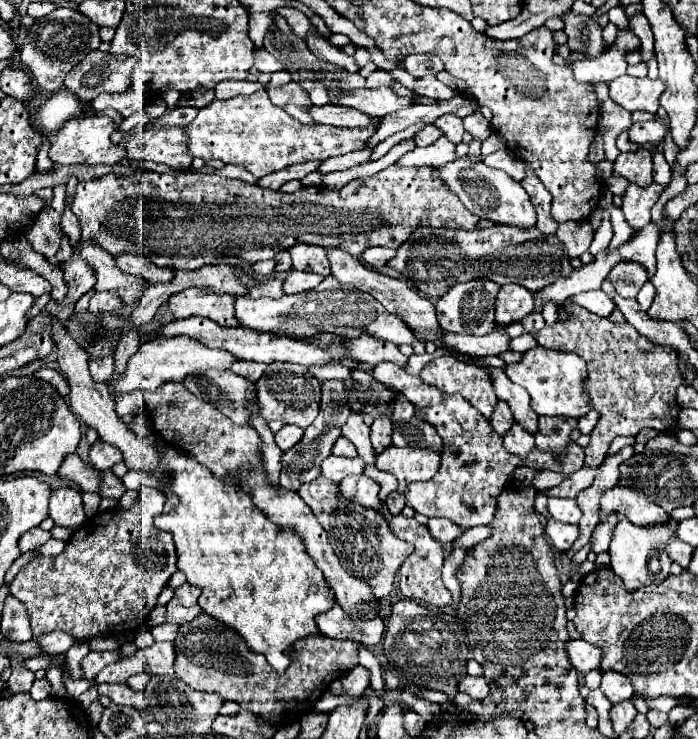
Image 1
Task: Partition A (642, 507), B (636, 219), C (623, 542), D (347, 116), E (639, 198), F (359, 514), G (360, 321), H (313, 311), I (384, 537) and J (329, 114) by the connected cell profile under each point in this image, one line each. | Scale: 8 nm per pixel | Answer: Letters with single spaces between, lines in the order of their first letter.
A
B E
C
D J
F I
G H

